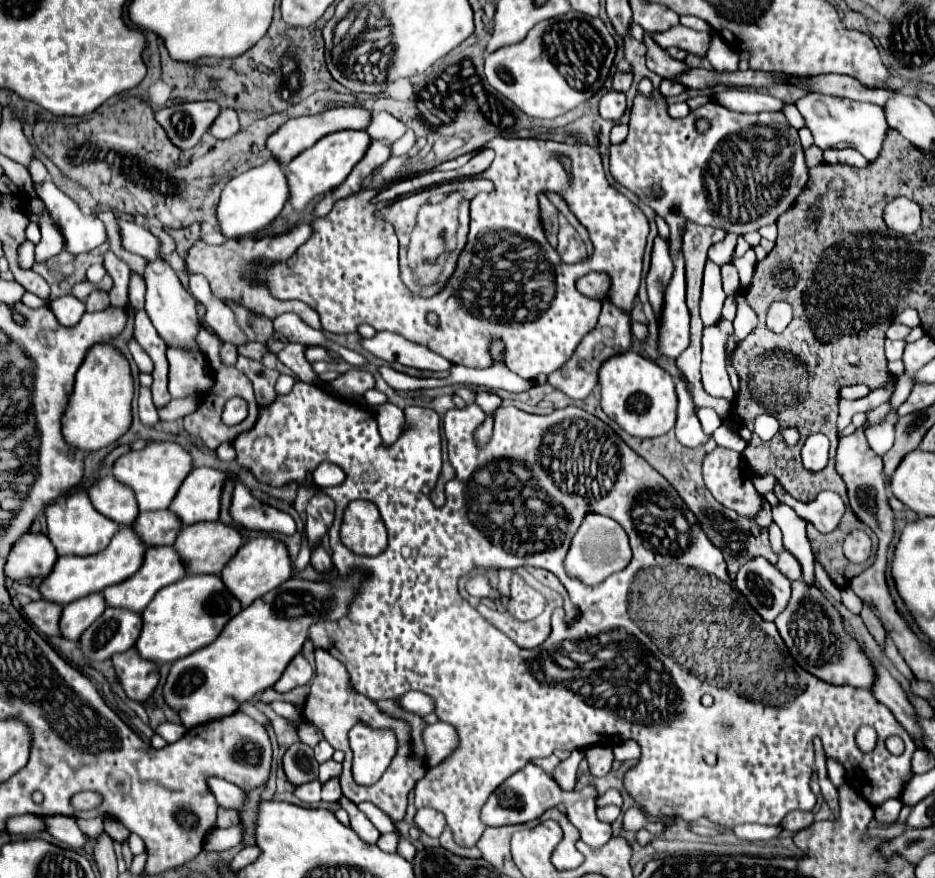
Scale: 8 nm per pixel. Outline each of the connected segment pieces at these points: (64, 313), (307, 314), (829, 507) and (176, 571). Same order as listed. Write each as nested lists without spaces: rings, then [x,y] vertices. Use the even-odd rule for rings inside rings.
[[[64,295],[64,297],[58,297],[50,303],[50,309],[54,311],[56,319],[66,325],[66,327],[72,327],[80,321],[80,317],[84,315],[84,303],[72,295]]]
[[[302,223],[298,227],[294,227],[292,231],[284,233],[284,235],[278,235],[278,237],[262,237],[262,239],[252,239],[252,237],[244,237],[244,239],[230,239],[222,245],[206,245],[202,241],[196,241],[190,251],[188,251],[188,257],[186,257],[186,267],[188,267],[188,273],[200,273],[208,279],[210,287],[212,287],[212,293],[214,297],[218,299],[234,299],[234,301],[240,301],[244,307],[248,307],[250,311],[258,311],[258,313],[264,313],[266,317],[274,319],[286,311],[292,311],[292,313],[298,313],[300,319],[304,323],[308,323],[310,327],[314,329],[322,329],[320,327],[320,315],[306,303],[302,301],[280,301],[276,299],[270,289],[266,285],[262,285],[254,273],[258,267],[252,267],[264,259],[268,259],[270,263],[282,263],[286,261],[306,239],[310,237],[310,225],[308,223]],[[272,249],[272,259],[270,255],[264,257],[262,253],[268,253]]]
[[[778,481],[774,485],[773,492],[781,503],[792,507],[800,517],[810,521],[823,534],[832,532],[845,512],[845,504],[835,492],[821,492],[810,503],[803,503],[791,497]]]
[[[154,547],[154,549],[146,551],[144,561],[142,561],[140,569],[134,573],[134,577],[126,579],[124,583],[118,583],[114,587],[106,587],[106,591],[102,591],[104,601],[108,607],[120,607],[120,609],[128,609],[134,613],[142,613],[158,589],[180,581],[184,575],[186,575],[186,571],[182,567],[182,561],[178,559],[178,553],[172,547]]]

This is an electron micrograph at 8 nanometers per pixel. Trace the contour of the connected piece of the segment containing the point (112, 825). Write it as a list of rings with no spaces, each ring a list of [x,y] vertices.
[[[104,819],[104,831],[114,839],[114,841],[120,841],[120,843],[124,843],[126,839],[128,839],[128,835],[130,835],[130,831],[128,829],[124,829],[118,821],[114,821],[114,819]]]

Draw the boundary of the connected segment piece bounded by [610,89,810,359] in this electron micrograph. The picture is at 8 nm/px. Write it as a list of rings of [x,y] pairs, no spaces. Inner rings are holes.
[[[652,89],[652,95],[638,93],[634,97],[634,107],[630,111],[630,125],[628,125],[630,133],[628,133],[626,141],[610,147],[612,177],[626,189],[632,189],[632,193],[636,193],[636,197],[640,201],[650,205],[670,225],[670,253],[672,253],[672,261],[676,263],[676,271],[664,293],[664,307],[662,307],[660,327],[658,327],[658,351],[666,357],[676,359],[688,347],[688,341],[690,341],[690,335],[688,335],[690,315],[688,315],[688,307],[686,307],[686,285],[684,285],[684,273],[682,273],[684,259],[680,259],[684,225],[688,221],[692,221],[696,225],[720,227],[728,233],[736,233],[736,235],[752,233],[764,225],[776,223],[776,219],[786,209],[790,209],[790,205],[796,201],[796,197],[808,187],[808,179],[810,179],[808,165],[804,159],[802,145],[798,141],[796,129],[792,129],[788,125],[780,125],[780,123],[760,125],[760,117],[784,117],[784,115],[782,113],[756,113],[756,115],[734,113],[724,107],[718,107],[718,103],[714,103],[714,101],[708,101],[706,105],[690,111],[684,119],[672,119],[668,115],[666,99],[662,97],[660,89]],[[698,117],[706,117],[710,121],[710,129],[704,135],[700,135],[694,127]],[[786,169],[788,169],[788,185],[782,185],[782,183],[780,185],[764,185],[762,177],[766,177],[766,175],[770,177],[774,173],[782,175],[782,171],[786,175]],[[720,185],[724,189],[724,207],[718,207]]]

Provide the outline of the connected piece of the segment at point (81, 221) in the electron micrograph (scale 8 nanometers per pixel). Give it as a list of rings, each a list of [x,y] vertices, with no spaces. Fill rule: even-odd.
[[[52,179],[42,185],[34,185],[38,197],[44,201],[52,221],[58,225],[64,237],[64,249],[72,255],[82,255],[106,241],[104,223],[94,215],[82,215],[78,205],[64,195]]]

